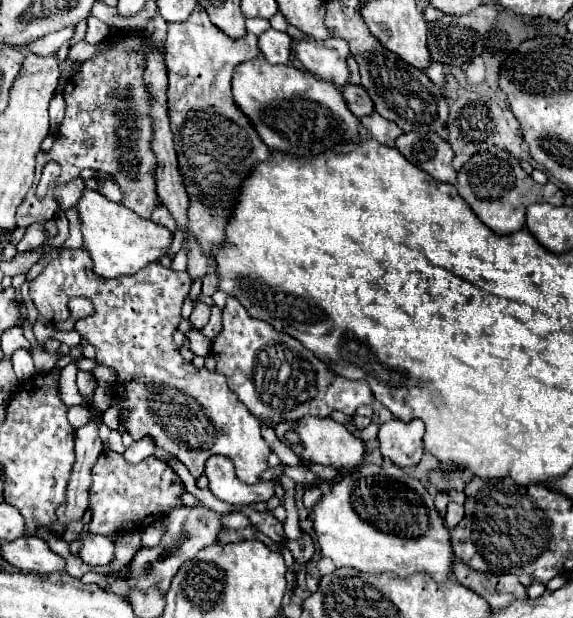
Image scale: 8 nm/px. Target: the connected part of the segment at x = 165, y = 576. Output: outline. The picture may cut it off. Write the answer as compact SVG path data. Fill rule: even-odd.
M182 506L182 508L174 508L168 516L166 516L166 524L168 530L162 538L162 542L156 548L142 548L136 552L136 556L130 560L130 566L126 566L124 576L110 576L110 574L98 574L98 572L86 572L80 580L82 582L92 582L102 586L108 592L116 592L122 596L128 596L128 590L132 588L140 588L140 590L150 590L150 586L158 586L158 590L164 594L170 586L172 576L178 572L178 568L182 566L182 562L194 558L198 554L198 550L202 550L204 546L210 546L216 540L216 532L222 526L220 524L220 516L214 514L210 508L206 506Z

